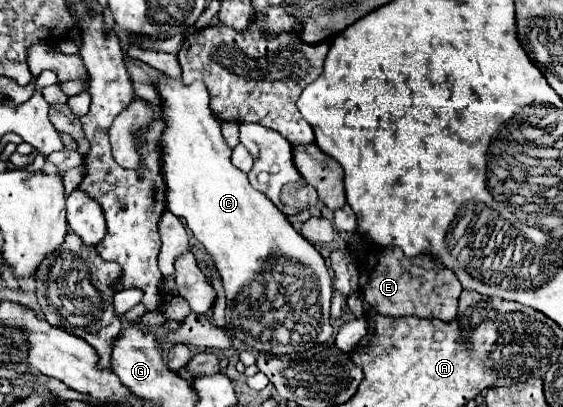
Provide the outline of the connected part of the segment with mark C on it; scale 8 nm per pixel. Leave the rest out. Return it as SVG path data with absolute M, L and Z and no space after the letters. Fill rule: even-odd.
M166 77L158 81L158 89L164 99L162 117L168 123L166 137L162 137L166 145L162 173L166 175L168 209L186 221L186 227L206 247L222 277L228 333L244 345L270 355L296 355L326 343L332 337L330 299L334 287L324 257L288 223L286 215L280 213L262 191L250 185L248 175L230 163L232 149L220 133L220 121L210 113L206 87L202 87L200 81L184 85L180 79Z

